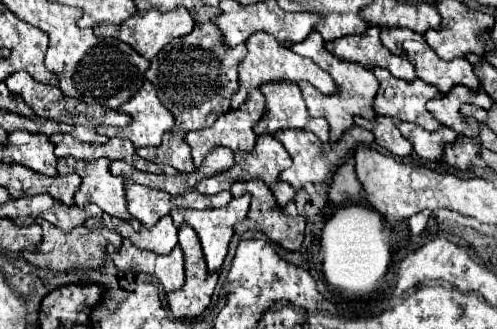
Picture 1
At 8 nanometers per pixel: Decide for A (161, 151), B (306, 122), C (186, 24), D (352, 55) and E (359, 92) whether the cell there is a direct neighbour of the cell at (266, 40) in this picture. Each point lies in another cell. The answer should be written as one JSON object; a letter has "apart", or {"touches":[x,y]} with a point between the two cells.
{"A":{"touches":[237,75]},"B":{"touches":[277,80]},"C":"apart","D":"apart","E":{"touches":[316,87]}}

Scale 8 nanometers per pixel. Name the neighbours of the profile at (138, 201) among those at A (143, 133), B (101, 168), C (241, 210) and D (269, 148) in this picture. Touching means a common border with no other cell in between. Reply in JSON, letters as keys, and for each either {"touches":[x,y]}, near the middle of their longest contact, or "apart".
{"A":"apart","B":{"touches":[126,205]},"C":{"touches":[200,209]},"D":{"touches":[210,194]}}

